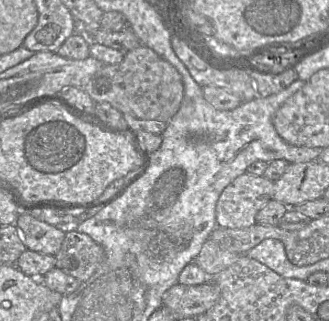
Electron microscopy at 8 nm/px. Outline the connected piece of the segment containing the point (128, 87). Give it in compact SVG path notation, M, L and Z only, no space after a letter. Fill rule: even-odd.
M143 44L125 53L119 64L104 65L86 82L83 89L95 103L107 102L121 113L129 113L141 120L164 123L168 123L179 111L184 96L180 73Z

